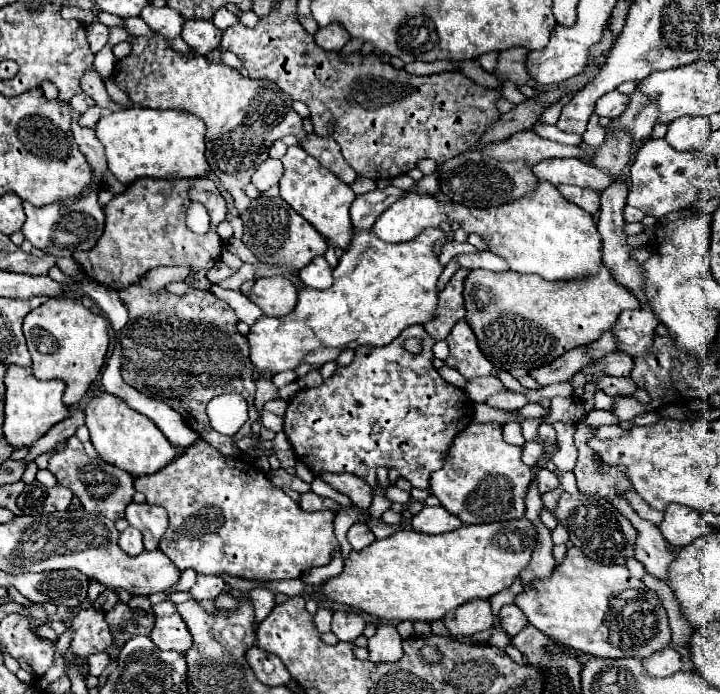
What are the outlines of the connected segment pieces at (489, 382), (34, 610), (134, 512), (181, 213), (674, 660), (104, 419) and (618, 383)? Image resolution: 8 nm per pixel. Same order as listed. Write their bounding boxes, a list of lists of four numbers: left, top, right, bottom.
[[466,376,504,402],[26,605,48,638],[126,502,168,550],[74,178,226,290],[642,648,682,676],[84,392,176,476],[598,376,636,396]]

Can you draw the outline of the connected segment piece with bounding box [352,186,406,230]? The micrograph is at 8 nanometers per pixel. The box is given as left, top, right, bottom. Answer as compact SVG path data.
M386 186L384 190L376 188L372 192L360 194L356 196L356 202L352 204L352 222L356 230L370 230L372 224L376 222L376 218L388 208L392 206L398 196L402 196L406 192L394 188L394 186Z

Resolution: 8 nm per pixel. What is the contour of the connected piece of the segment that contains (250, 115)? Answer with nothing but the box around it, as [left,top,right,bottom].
[112,34,304,212]

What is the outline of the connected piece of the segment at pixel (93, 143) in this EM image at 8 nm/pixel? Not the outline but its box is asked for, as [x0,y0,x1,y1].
[72,112,108,176]

